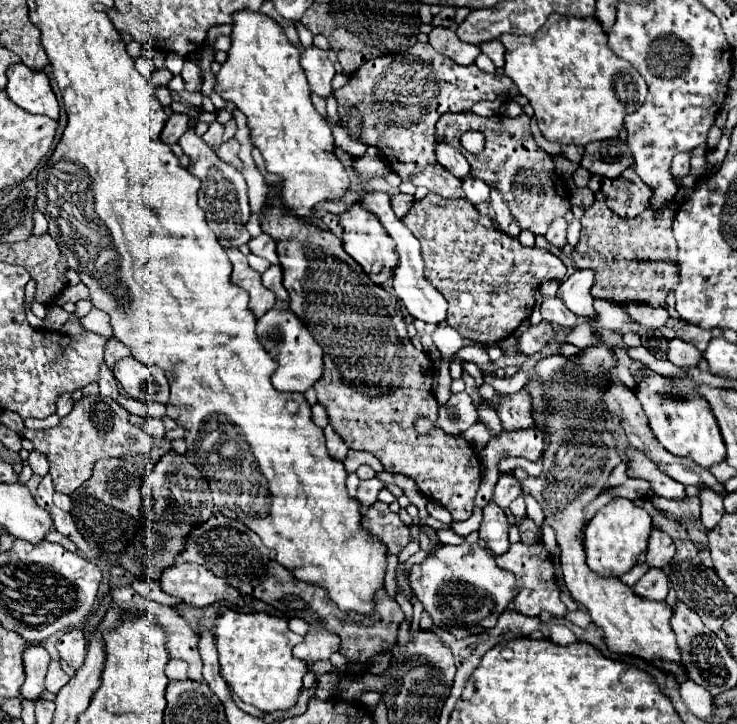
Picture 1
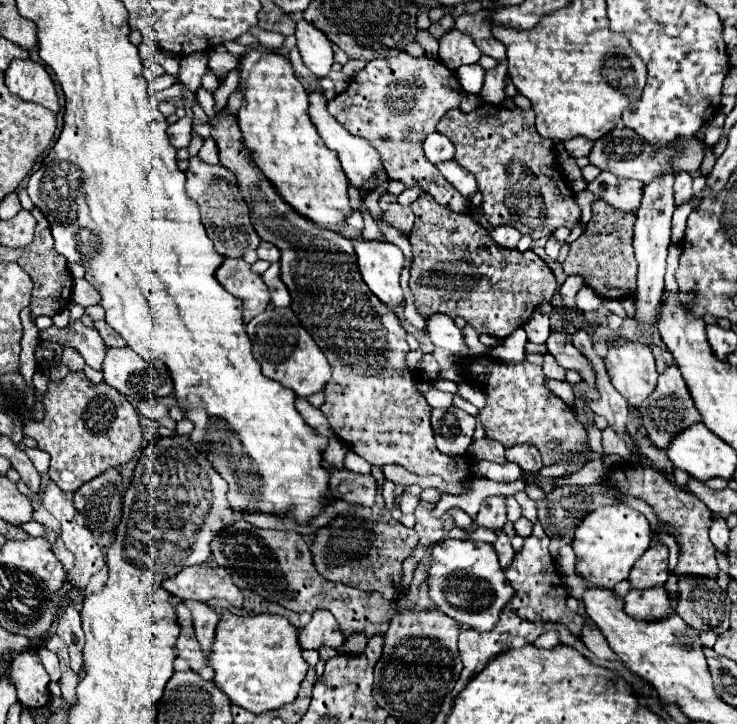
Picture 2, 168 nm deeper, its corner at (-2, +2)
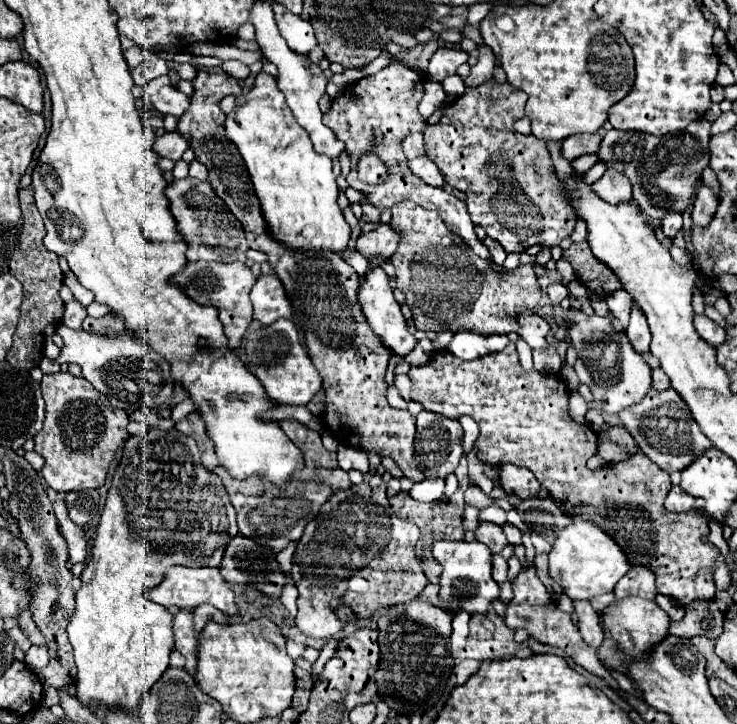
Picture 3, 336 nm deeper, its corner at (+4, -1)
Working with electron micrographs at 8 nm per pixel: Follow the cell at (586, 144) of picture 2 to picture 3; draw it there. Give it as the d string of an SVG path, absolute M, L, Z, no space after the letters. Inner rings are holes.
M582 133L582 135L570 135L568 139L562 141L562 147L560 147L560 153L564 159L572 161L580 155L590 155L590 153L596 153L598 151L598 145L602 141L602 135L600 133Z

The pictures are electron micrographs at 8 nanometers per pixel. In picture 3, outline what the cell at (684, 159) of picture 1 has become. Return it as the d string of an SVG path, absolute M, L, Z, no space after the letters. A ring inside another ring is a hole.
M678 211L666 213L664 219L662 219L662 231L664 231L664 235L668 235L670 239L674 239L674 235L676 235L678 229L682 229L682 213L678 213Z

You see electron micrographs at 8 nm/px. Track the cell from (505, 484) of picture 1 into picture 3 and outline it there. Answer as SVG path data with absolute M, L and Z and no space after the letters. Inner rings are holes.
M480 521L478 527L476 527L476 539L484 545L490 547L492 553L500 553L504 545L508 545L504 533L502 533L502 527L496 525L496 523L490 523L490 521Z

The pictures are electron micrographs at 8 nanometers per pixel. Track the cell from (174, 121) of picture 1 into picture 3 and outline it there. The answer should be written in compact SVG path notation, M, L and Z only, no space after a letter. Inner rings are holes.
M178 131L164 133L164 135L156 137L156 141L154 141L154 151L158 151L160 157L168 157L172 161L178 161L182 157L182 153L186 151L186 147L188 147L188 141Z

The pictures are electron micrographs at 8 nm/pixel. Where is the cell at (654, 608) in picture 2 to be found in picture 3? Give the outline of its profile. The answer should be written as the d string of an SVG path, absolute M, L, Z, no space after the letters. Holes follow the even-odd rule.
M626 597L620 601L614 601L612 605L608 605L602 611L602 627L606 633L606 639L602 643L602 647L598 649L598 659L608 667L608 669L618 669L618 671L626 671L626 663L624 659L618 655L616 645L624 651L626 659L638 659L642 657L652 645L656 645L658 641L662 641L668 635L668 627L670 627L670 617L666 611L662 611L656 601L650 599L642 599L642 597Z

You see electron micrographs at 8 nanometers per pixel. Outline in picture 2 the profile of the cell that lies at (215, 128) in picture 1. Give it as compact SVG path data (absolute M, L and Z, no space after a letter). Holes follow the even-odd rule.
M208 138L208 140L202 144L202 148L200 148L198 156L202 158L202 162L218 164L218 148L216 148L216 142L214 142L212 138Z

